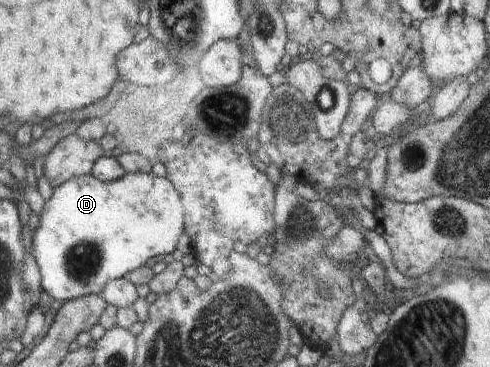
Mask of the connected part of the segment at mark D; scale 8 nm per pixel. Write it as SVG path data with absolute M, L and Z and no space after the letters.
M125 172L121 179L111 182L103 182L91 174L69 179L54 188L51 198L44 201L43 211L33 222L36 230L32 248L40 269L42 291L62 303L85 295L100 295L109 281L127 277L127 273L153 257L173 253L184 231L183 221L183 203L167 178L153 173Z

